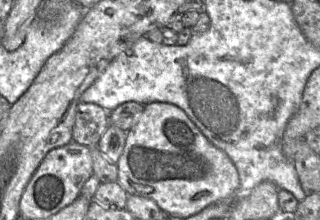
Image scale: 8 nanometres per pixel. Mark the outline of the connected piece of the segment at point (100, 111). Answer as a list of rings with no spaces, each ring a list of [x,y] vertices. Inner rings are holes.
[[[79,102],[75,113],[73,141],[88,147],[97,147],[109,126],[109,112],[94,103]]]

